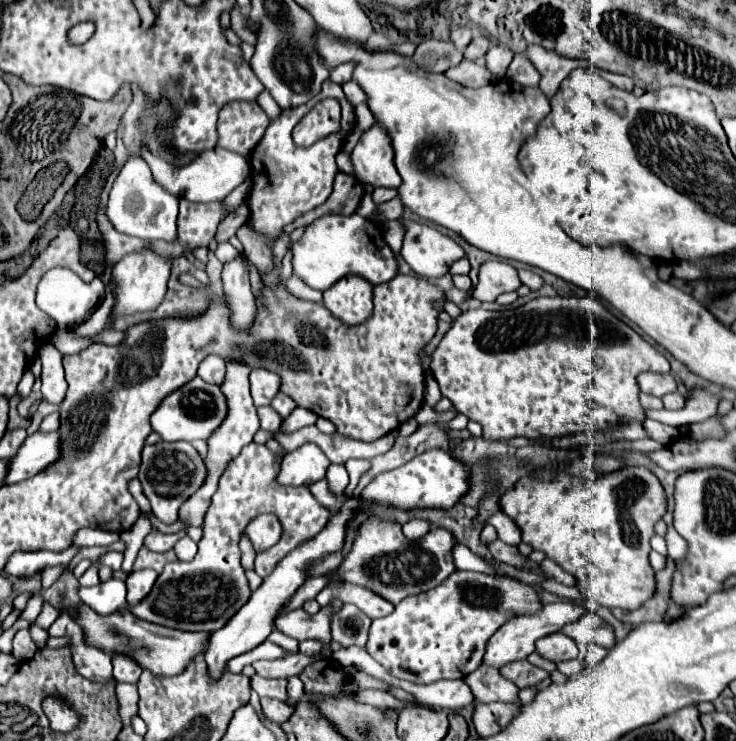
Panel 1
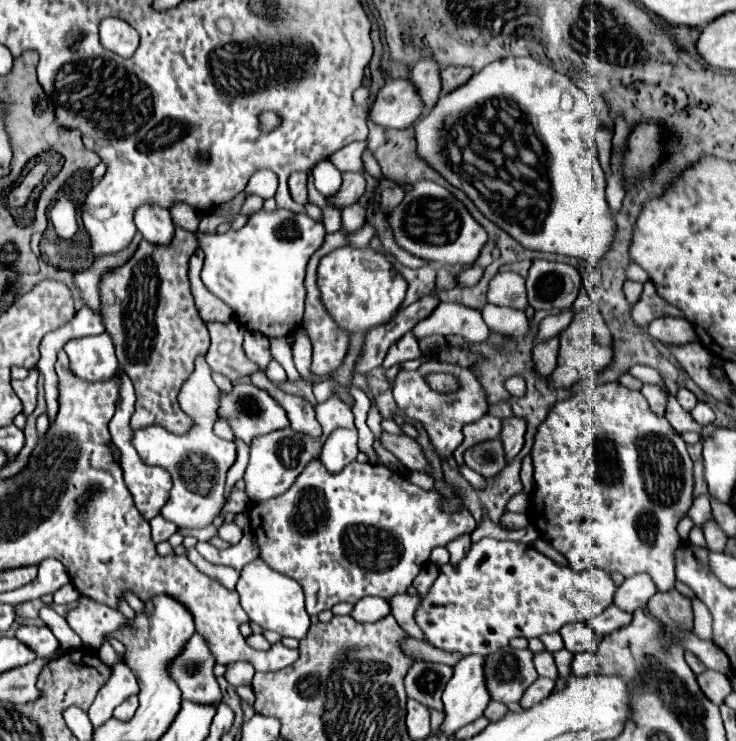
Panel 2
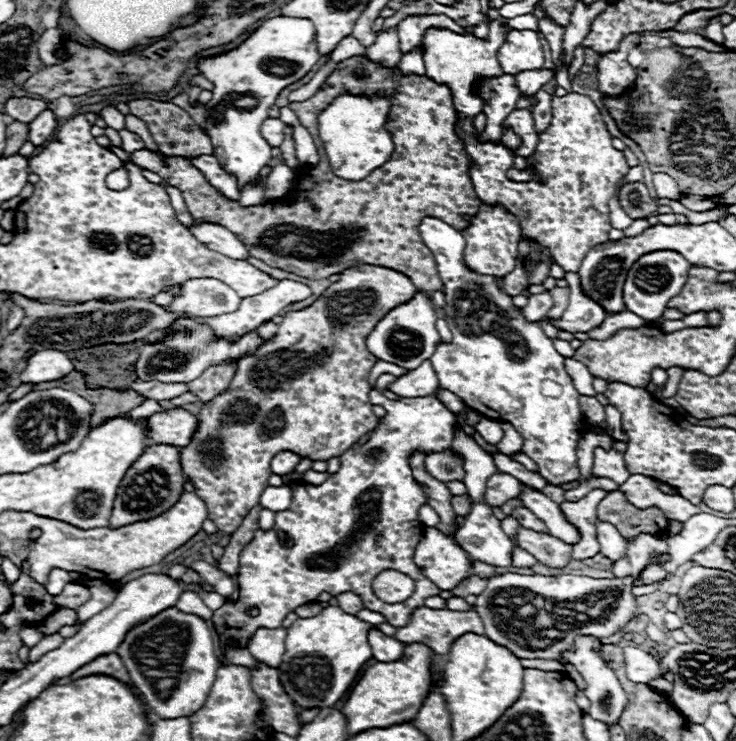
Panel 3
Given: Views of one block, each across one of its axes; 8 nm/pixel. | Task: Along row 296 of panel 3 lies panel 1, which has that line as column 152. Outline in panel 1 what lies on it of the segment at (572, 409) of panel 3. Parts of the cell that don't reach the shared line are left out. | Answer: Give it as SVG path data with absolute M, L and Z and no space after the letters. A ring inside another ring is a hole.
M158 442L154 446L146 444L142 450L142 464L138 472L138 480L142 484L144 496L150 500L150 508L154 516L164 522L172 524L178 520L178 508L188 500L194 490L202 486L206 478L206 466L202 464L200 454L194 450L190 442Z

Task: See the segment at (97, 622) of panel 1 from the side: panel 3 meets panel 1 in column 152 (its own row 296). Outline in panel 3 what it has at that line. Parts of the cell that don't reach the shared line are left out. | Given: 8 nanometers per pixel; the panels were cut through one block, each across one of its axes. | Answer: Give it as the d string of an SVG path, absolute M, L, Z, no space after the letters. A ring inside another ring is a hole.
M656 250L656 252L648 252L640 256L636 264L632 264L632 268L628 270L628 276L624 282L626 310L638 314L644 320L660 318L662 312L666 310L668 300L674 298L680 292L680 288L686 284L690 266L692 264L682 254L672 252L672 250Z

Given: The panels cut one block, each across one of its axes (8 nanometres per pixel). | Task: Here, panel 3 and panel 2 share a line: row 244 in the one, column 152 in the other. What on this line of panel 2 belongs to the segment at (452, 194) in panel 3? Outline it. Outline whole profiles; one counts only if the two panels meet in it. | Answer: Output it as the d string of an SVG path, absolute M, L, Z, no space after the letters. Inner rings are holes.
M178 228L178 236L174 236L174 244L170 248L158 248L140 242L136 254L128 264L116 268L114 272L106 274L100 282L100 296L102 296L102 312L106 312L106 332L110 332L120 368L128 374L136 388L136 412L132 416L134 428L146 426L162 426L172 434L184 434L190 430L190 416L182 412L178 406L178 392L188 376L194 372L194 360L200 354L208 352L210 334L204 320L198 316L194 306L194 298L190 294L190 280L188 280L188 258L198 248L196 234Z

